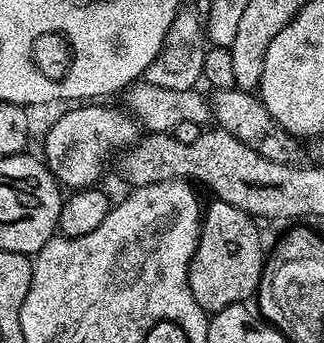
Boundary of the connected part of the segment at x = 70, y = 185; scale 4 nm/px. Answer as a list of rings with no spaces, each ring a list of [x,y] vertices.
[[[82,103],[67,108],[60,115],[60,119],[48,131],[46,139],[41,142],[40,153],[59,186],[70,191],[81,191],[99,184],[98,176],[110,153],[133,146],[139,137],[140,125],[129,112],[121,113],[113,109],[110,103]]]

